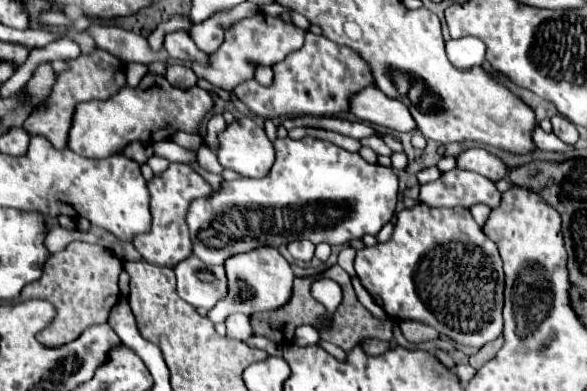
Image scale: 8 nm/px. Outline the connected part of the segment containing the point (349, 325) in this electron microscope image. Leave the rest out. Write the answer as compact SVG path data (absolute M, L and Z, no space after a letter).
M334 265L330 267L328 271L324 271L320 277L328 277L328 279L334 279L340 287L342 287L342 303L338 305L338 311L334 313L334 319L332 319L332 325L330 325L330 331L322 331L320 329L320 337L322 341L332 341L334 345L342 347L344 351L350 351L358 341L362 341L364 337L376 337L376 339L382 339L382 341L390 341L392 339L392 329L394 329L394 321L392 319L376 319L358 299L356 299L356 293L352 289L352 281L348 277L348 273L340 267L340 265Z

